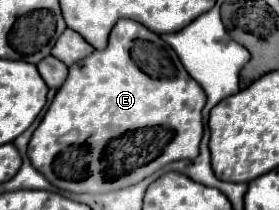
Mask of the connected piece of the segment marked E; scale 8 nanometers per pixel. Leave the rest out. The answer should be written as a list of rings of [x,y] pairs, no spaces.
[[[118,20],[110,32],[108,46],[92,52],[84,62],[70,68],[68,80],[58,90],[54,102],[44,114],[40,126],[30,140],[30,162],[60,190],[66,192],[104,192],[104,182],[118,180],[136,168],[152,164],[152,172],[176,160],[192,160],[198,154],[202,138],[202,108],[206,94],[186,70],[178,70],[172,78],[152,78],[144,74],[130,58],[130,42],[136,38],[160,38],[134,20]]]

